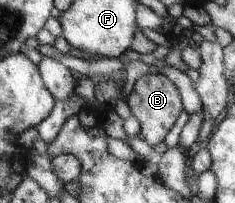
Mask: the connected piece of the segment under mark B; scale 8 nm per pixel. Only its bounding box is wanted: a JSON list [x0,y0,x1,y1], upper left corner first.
[127,72,184,146]

